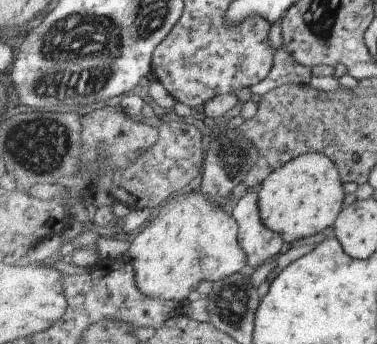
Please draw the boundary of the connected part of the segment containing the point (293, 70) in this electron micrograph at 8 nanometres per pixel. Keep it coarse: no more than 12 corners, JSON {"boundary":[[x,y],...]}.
{"boundary":[[285,44],[276,50],[270,76],[271,91],[308,85],[311,68],[298,63]]}

